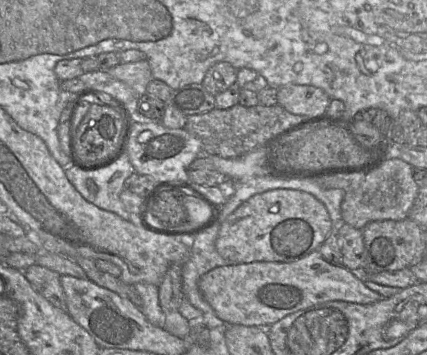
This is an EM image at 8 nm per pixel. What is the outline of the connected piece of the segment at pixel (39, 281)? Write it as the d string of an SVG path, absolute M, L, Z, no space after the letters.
M33 263L23 272L36 291L55 307L67 311L65 293L59 273L37 263Z

